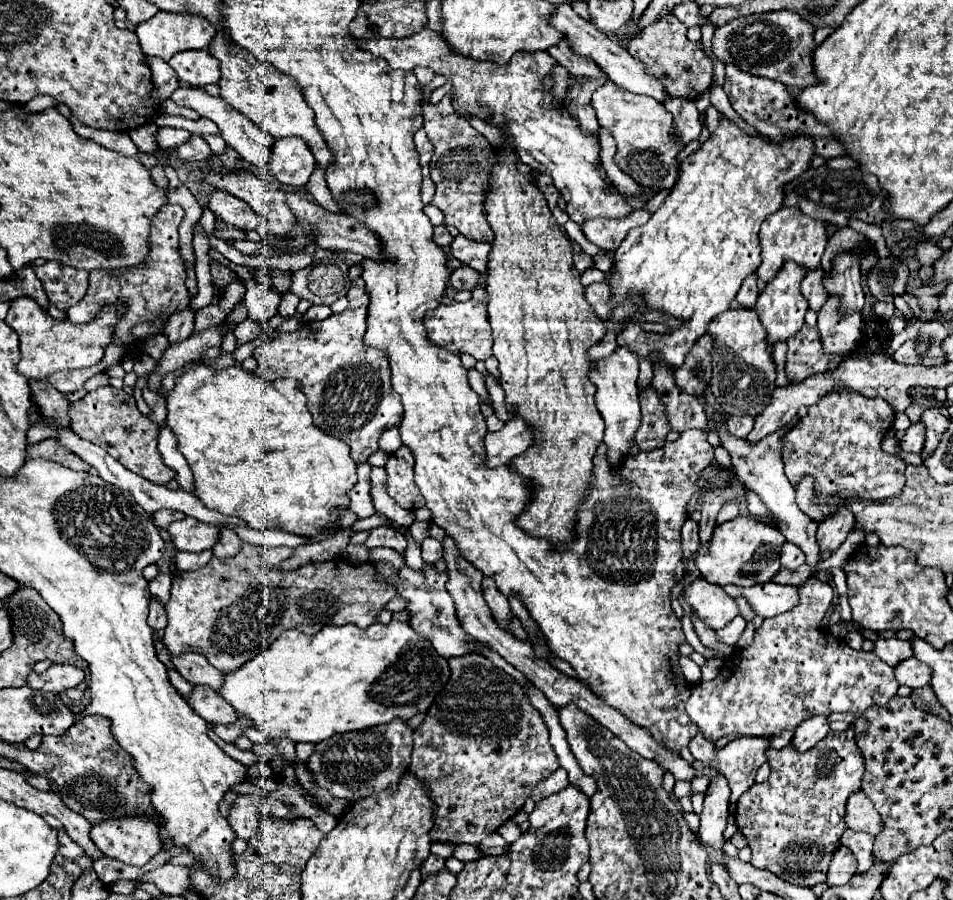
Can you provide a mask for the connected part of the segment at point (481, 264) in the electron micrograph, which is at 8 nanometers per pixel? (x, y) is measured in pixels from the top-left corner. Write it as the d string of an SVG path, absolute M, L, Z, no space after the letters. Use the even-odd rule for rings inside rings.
M456 236L451 242L451 254L461 264L465 264L465 266L469 266L481 274L485 272L489 248L491 248L491 244L475 244L475 242L467 240L465 236Z

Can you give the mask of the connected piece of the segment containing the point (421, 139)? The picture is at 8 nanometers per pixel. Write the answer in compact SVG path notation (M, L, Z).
M423 128L415 132L415 146L417 146L417 152L421 156L421 166L427 166L431 156L433 156L433 144L429 142L427 134L423 132Z

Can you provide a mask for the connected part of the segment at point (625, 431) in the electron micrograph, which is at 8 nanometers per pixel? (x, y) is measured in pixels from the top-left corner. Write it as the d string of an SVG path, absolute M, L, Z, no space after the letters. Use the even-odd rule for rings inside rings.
M615 348L611 356L597 360L595 368L591 370L591 382L597 386L595 404L597 410L603 414L603 422L605 422L603 442L609 446L607 460L611 466L619 466L623 462L623 456L629 452L633 444L633 436L641 424L637 376L639 376L637 356L633 352L627 352L627 348Z

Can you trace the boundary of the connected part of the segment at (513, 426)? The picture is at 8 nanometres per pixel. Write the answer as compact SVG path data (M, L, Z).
M511 418L499 432L489 432L485 436L487 466L509 464L533 444L533 434L535 430L521 418Z

